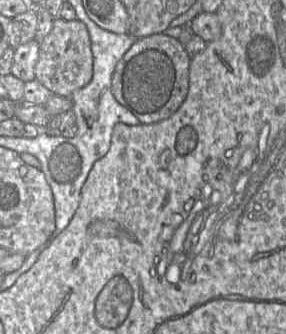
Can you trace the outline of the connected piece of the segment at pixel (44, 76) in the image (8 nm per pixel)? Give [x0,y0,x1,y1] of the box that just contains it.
[35,18,93,97]

